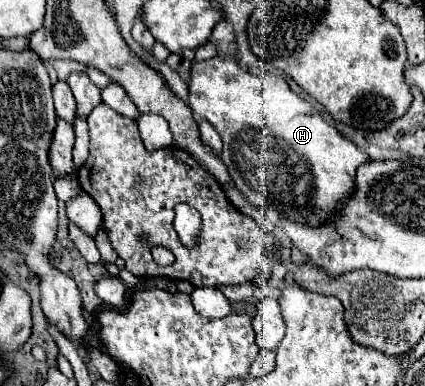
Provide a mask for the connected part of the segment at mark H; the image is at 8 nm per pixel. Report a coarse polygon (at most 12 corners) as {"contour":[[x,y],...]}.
{"contour":[[195,60],[189,106],[255,208],[321,224],[369,156],[281,74]]}

